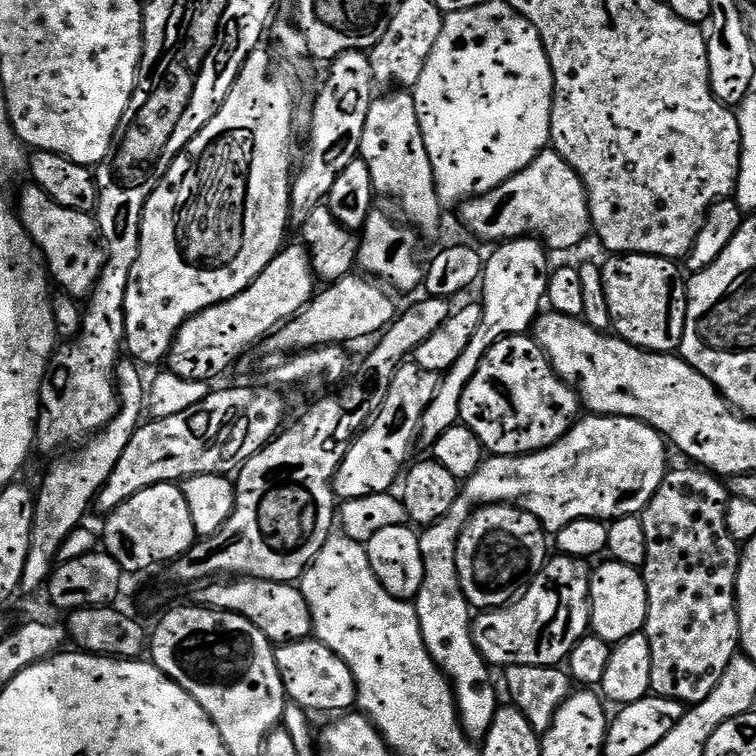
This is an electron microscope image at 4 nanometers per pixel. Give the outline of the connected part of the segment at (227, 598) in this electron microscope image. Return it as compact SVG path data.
M253 576L232 578L227 582L208 582L196 592L195 603L206 608L218 608L221 612L233 612L245 616L273 645L306 640L313 635L310 606L295 583L283 584L273 580L255 580Z

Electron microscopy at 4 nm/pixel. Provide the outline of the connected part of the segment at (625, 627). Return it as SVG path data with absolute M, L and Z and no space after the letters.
M608 558L605 564L592 568L590 582L590 628L597 636L601 636L606 643L615 645L620 640L630 638L636 632L644 631L648 599L646 586L640 568L631 568L622 562Z

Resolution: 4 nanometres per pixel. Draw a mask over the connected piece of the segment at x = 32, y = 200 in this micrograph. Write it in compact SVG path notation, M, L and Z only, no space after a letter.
M28 186L21 194L20 204L18 196L18 215L30 238L40 248L55 287L73 298L91 296L108 257L95 215L58 206L54 198L50 198L41 188L35 186Z

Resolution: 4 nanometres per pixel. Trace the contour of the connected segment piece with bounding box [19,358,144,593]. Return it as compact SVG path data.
M131 358L121 359L116 366L116 390L118 393L118 411L116 417L103 428L101 432L97 432L83 446L77 447L73 456L68 456L65 460L60 460L48 473L44 476L44 481L40 484L40 492L35 493L34 499L36 509L34 510L34 522L32 523L32 533L30 534L30 550L26 554L26 566L22 570L22 578L20 579L19 591L36 592L45 587L48 583L48 577L52 574L52 569L56 567L56 555L58 554L58 546L62 546L62 542L66 542L66 538L74 531L75 528L81 527L85 523L84 515L87 514L88 508L93 507L97 494L102 490L102 486L106 482L106 478L110 478L110 474L114 474L114 466L118 466L118 458L122 458L122 450L126 450L126 446L130 446L130 438L136 433L137 428L142 423L140 415L144 412L144 380L140 377L142 372L141 365L137 364Z

